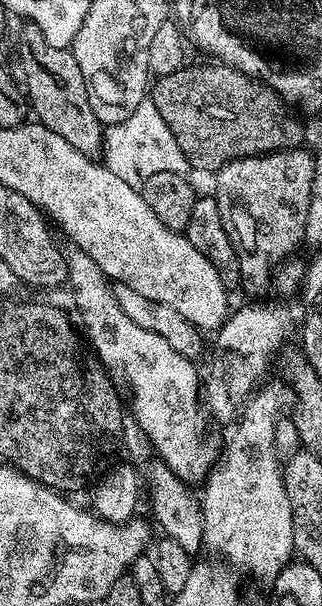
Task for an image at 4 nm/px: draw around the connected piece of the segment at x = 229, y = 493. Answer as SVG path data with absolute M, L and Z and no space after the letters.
M276 378L265 384L246 401L234 425L236 426L235 433L232 434L227 449L225 447L222 449L221 459L212 468L210 476L205 481L202 489L204 492L201 493L201 505L204 524L203 539L206 547L220 552L237 571L252 576L259 584L270 586L275 583L277 574L281 574L283 567L292 563L296 555L289 494L283 485L281 458L275 453L273 442L277 422L294 405L295 395L291 392L291 387L282 379Z

